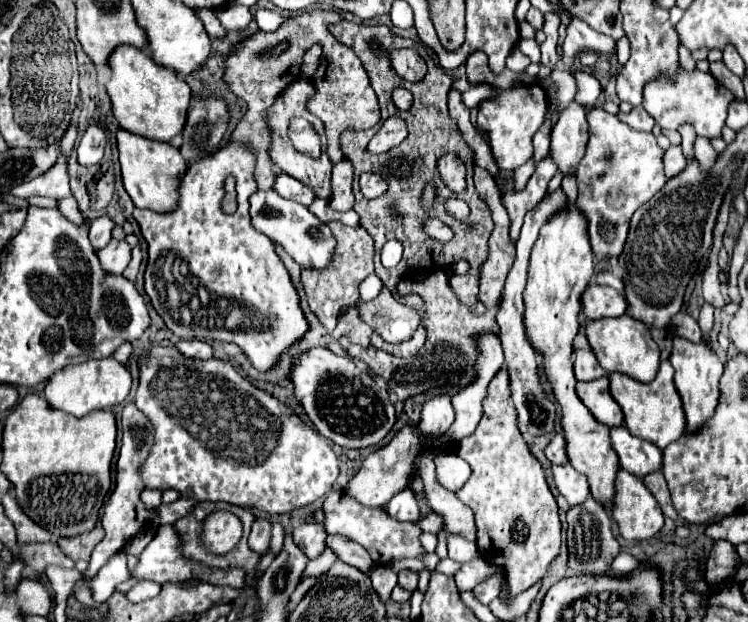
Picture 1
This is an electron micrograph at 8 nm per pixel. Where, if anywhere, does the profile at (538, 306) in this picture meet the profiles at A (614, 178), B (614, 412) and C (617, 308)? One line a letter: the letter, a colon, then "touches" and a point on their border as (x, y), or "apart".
A: touches (587, 228)
B: touches (588, 408)
C: touches (582, 295)

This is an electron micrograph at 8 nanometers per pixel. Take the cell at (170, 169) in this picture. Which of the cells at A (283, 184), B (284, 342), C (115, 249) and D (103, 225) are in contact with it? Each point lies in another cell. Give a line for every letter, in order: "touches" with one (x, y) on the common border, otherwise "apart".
A: apart
B: touches (178, 199)
C: apart
D: apart

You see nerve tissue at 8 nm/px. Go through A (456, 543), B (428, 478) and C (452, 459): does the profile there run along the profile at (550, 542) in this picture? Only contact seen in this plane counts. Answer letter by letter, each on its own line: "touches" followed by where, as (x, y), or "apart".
A: touches (478, 549)
B: touches (471, 511)
C: touches (467, 463)

